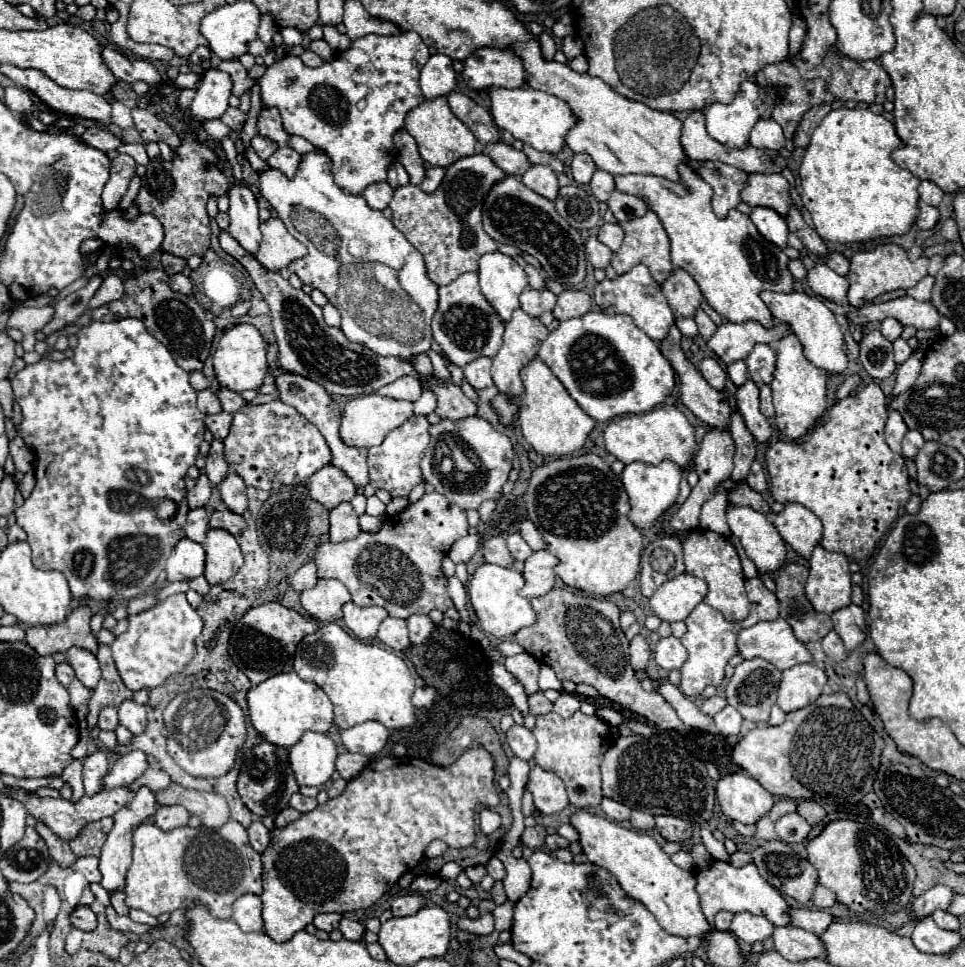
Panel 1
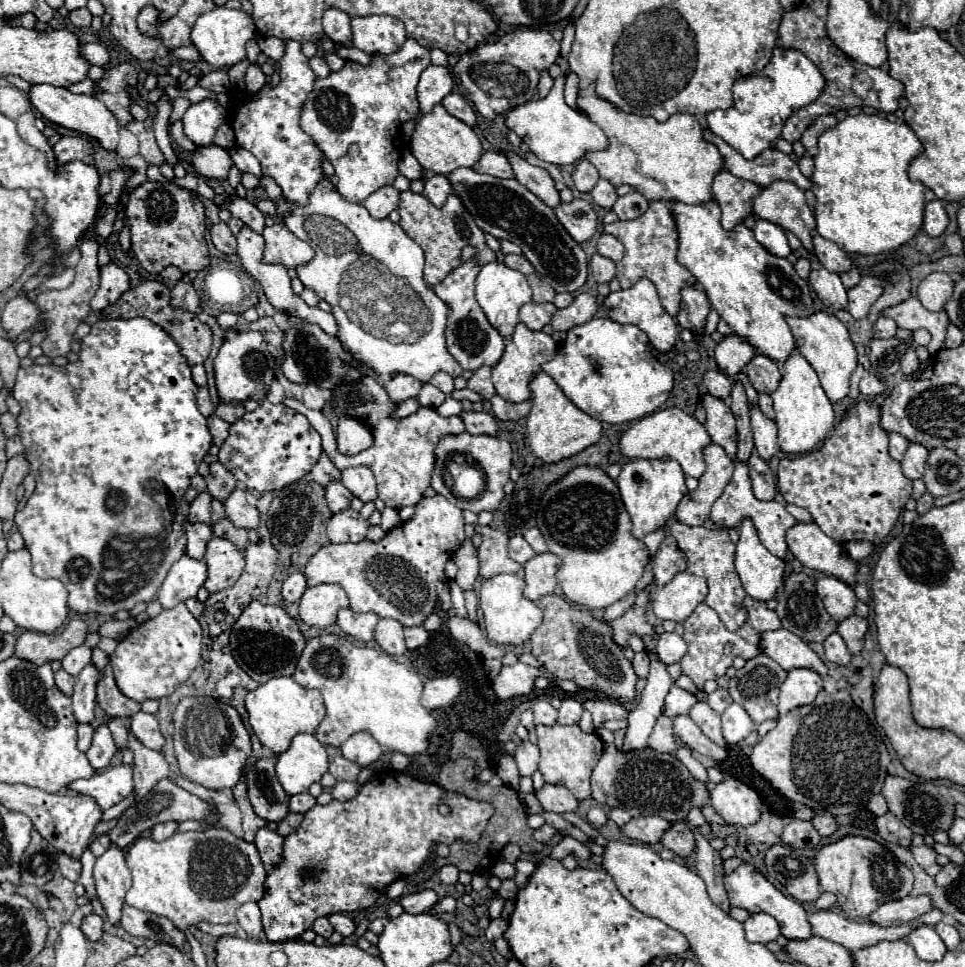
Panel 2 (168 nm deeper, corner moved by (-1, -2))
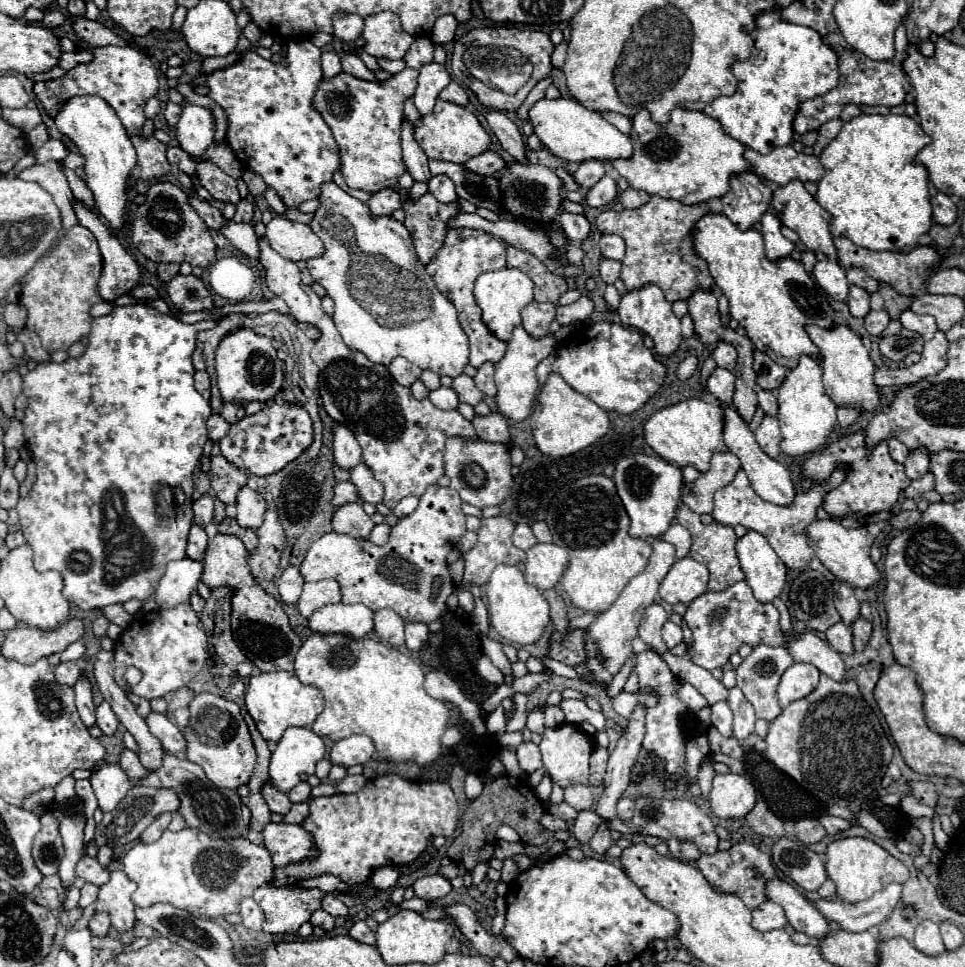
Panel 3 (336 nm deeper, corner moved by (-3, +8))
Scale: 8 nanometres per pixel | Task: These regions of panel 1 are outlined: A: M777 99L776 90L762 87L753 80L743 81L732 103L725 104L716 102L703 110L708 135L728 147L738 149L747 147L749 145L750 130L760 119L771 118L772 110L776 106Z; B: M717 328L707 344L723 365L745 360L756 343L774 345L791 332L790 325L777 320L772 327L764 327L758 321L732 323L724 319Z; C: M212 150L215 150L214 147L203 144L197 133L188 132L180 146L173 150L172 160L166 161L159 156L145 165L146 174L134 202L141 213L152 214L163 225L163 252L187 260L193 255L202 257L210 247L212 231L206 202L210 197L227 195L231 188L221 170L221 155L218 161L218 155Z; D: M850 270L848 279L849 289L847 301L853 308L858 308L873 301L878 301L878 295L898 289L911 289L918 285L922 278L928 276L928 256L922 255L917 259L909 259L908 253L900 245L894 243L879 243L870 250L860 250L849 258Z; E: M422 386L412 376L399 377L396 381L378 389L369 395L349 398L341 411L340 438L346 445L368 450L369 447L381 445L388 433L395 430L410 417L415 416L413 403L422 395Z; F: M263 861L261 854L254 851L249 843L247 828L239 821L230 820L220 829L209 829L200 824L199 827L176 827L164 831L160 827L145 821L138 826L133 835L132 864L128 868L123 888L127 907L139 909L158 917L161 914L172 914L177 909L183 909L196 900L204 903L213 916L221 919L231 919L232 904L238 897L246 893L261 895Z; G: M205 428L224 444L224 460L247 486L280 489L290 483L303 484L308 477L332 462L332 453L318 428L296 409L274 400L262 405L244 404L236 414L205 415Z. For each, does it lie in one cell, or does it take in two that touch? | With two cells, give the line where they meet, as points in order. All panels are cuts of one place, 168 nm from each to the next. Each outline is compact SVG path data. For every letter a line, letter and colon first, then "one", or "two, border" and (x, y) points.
A: one
B: one
C: one
D: one
E: two, border (376, 392), (391, 398), (409, 400), (412, 403)
F: one
G: two, border (233, 415), (228, 433), (223, 442)

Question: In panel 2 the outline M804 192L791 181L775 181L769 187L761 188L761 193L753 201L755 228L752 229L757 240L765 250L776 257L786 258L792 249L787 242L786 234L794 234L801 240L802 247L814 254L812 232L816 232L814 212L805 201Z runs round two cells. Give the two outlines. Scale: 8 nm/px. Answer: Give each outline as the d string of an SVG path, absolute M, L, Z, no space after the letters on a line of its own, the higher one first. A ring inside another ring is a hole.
M775 181L769 187L761 188L761 193L753 201L754 216L771 221L783 228L787 233L794 234L801 240L802 247L814 254L812 232L816 232L814 212L805 201L804 192L791 181Z
M756 218L754 227L752 230L755 240L769 253L776 257L786 258L792 252L789 242L787 242L787 232L779 225L765 221L765 219Z

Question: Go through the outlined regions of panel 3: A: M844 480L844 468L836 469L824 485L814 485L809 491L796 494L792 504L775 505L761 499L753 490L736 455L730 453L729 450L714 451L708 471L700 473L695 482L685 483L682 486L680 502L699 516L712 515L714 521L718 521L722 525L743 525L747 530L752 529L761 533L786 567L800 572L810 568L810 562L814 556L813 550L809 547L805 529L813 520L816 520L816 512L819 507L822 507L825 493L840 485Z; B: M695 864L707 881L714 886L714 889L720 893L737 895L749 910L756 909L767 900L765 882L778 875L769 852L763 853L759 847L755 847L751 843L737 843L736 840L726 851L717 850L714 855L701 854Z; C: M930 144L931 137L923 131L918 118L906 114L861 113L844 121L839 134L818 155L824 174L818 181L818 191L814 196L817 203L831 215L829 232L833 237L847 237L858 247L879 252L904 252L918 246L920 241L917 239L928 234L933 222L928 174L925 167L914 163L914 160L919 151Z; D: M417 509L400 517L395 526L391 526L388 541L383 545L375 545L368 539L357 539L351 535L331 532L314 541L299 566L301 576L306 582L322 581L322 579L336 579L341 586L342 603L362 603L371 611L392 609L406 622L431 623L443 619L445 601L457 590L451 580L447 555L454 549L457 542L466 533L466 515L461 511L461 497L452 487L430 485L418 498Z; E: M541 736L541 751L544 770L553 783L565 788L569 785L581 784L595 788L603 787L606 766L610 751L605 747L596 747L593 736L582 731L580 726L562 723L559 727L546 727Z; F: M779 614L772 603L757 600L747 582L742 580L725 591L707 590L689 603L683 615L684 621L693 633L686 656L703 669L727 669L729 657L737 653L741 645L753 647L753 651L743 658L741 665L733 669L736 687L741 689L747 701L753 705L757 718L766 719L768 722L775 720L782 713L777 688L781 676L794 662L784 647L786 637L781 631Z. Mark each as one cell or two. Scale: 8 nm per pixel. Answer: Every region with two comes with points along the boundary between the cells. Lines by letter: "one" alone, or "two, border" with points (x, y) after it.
A: two, border (740, 467), (732, 479), (713, 495), (713, 505), (710, 514)
B: one
C: one
D: one
E: two, border (596, 747), (589, 758), (589, 784)
F: two, border (783, 646), (759, 644), (753, 648)

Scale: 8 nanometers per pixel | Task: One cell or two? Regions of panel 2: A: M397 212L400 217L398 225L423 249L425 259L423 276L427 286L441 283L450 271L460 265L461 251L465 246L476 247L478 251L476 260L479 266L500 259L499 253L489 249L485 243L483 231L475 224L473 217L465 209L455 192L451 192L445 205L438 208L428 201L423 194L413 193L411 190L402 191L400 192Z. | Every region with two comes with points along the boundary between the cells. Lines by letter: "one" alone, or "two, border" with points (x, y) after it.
A: one

